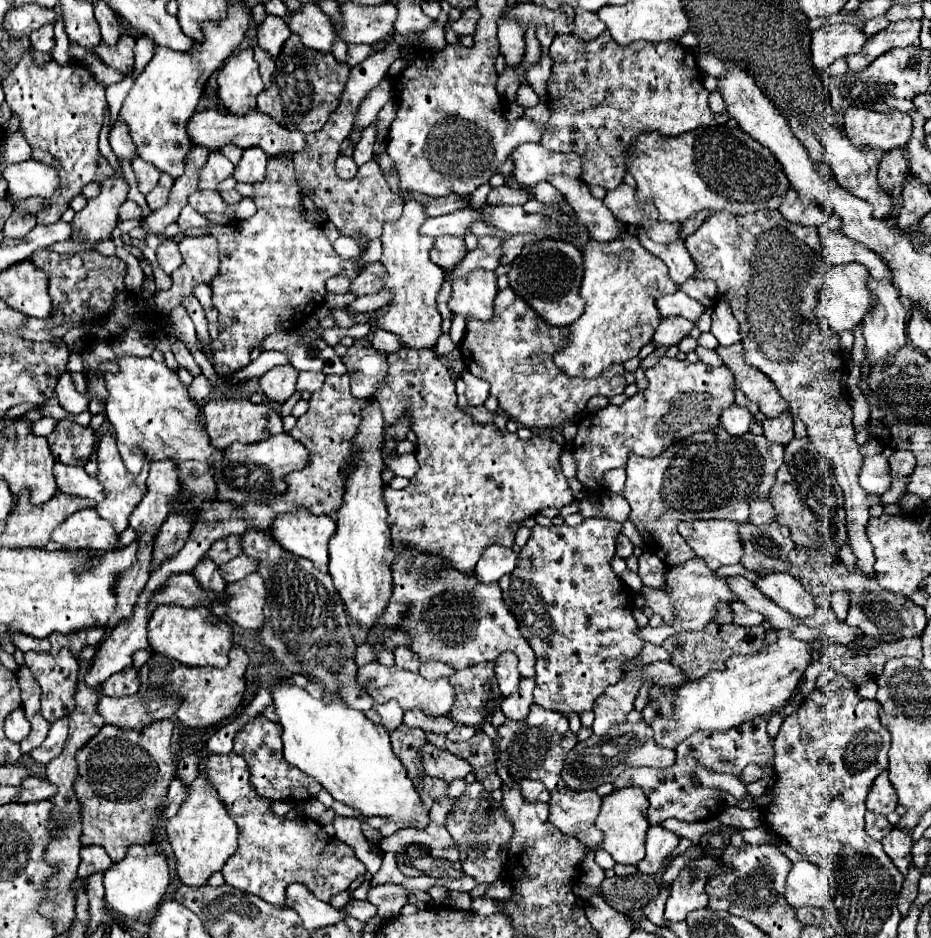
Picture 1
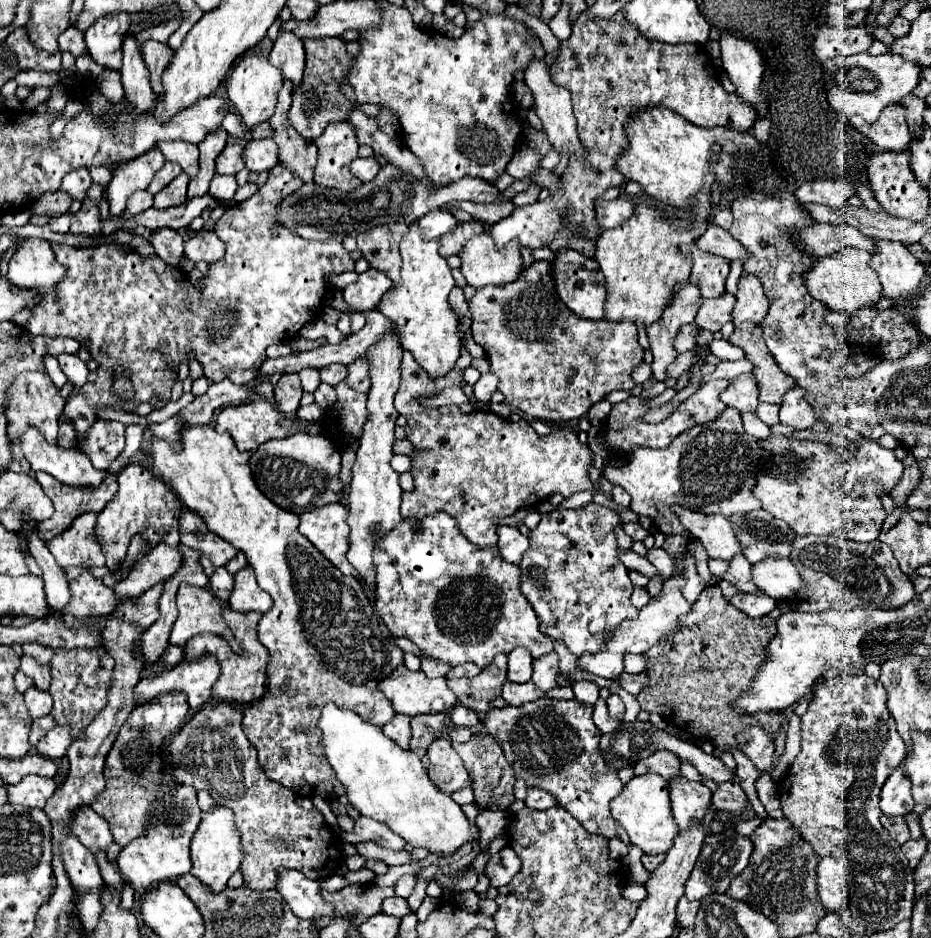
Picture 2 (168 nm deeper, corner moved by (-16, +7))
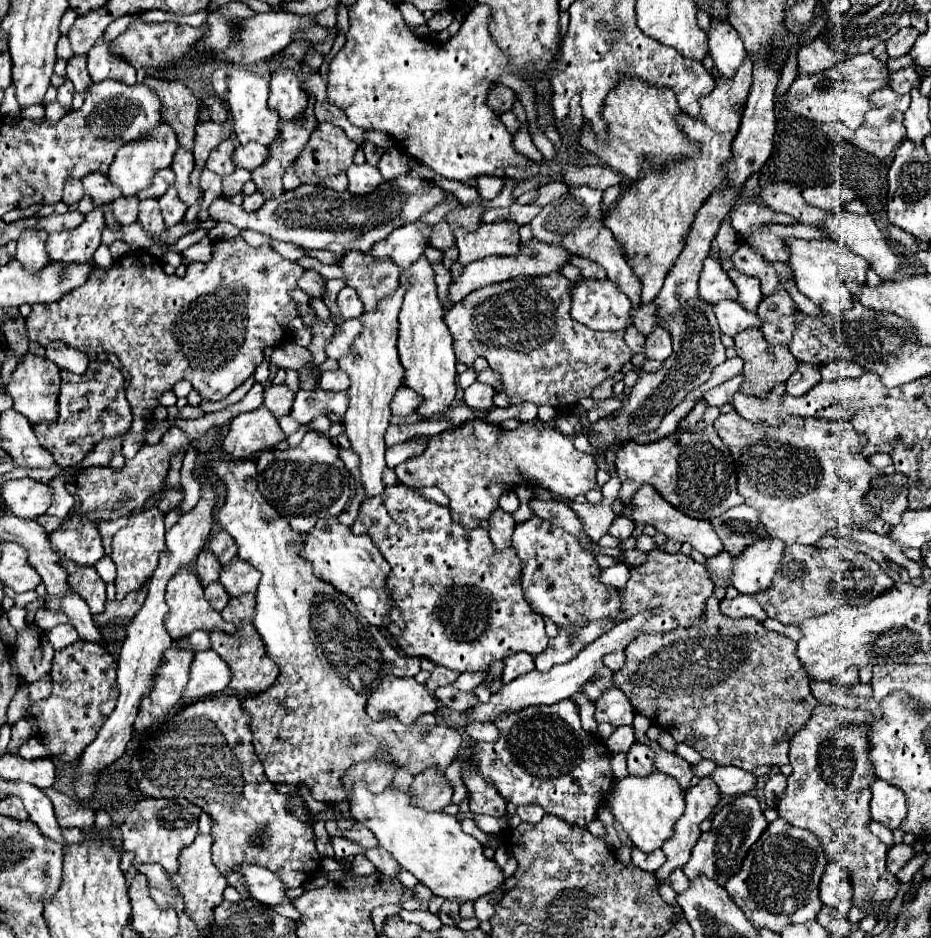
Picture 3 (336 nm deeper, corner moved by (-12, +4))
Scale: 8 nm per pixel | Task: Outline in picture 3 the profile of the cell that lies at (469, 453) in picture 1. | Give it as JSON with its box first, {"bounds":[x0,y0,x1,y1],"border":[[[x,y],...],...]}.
{"bounds":[394,420,596,528],"border":[[[470,420],[464,422],[458,428],[444,430],[436,436],[426,436],[426,448],[422,454],[408,458],[400,466],[394,468],[396,476],[404,486],[410,488],[424,488],[424,486],[438,486],[450,500],[452,518],[464,526],[464,528],[478,528],[480,518],[490,516],[500,504],[502,494],[512,492],[516,484],[528,484],[528,486],[540,486],[546,488],[558,496],[564,498],[576,498],[578,494],[586,494],[596,486],[596,462],[590,454],[578,452],[568,436],[562,432],[542,426],[536,428],[532,422],[522,422],[516,430],[504,430],[496,424],[490,424],[486,420]]]}

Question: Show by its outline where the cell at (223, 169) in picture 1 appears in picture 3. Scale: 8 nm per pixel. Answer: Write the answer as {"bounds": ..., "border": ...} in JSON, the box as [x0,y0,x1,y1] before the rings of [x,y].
{"bounds":[206,140,236,176],"border":[[[224,140],[222,144],[218,144],[218,146],[212,150],[212,154],[210,154],[208,162],[206,162],[206,168],[212,170],[212,172],[216,172],[216,174],[220,174],[220,176],[226,176],[228,172],[236,170],[236,166],[234,166],[234,162],[232,162],[232,152],[234,152],[234,148],[236,148],[236,146],[234,146],[232,140]]]}

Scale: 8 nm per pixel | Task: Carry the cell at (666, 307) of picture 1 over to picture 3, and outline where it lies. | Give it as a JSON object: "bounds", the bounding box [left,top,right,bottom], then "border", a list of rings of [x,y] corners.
{"bounds":[714,300,760,336],"border":[[[724,300],[724,302],[714,304],[714,314],[718,318],[720,330],[726,336],[734,336],[746,328],[760,326],[758,314],[744,310],[736,300]]]}

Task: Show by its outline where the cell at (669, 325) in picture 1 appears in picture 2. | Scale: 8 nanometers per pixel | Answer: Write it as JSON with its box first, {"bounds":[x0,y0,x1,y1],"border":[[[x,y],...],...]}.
{"bounds":[674,325,696,353],"border":[[[682,325],[674,337],[674,349],[678,353],[686,353],[696,345],[696,327],[694,325]]]}

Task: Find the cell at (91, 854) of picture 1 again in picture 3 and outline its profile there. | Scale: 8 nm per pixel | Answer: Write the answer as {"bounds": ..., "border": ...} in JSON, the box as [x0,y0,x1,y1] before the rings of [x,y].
{"bounds":[44,788,96,834],"border":[[[48,788],[44,792],[52,800],[56,818],[58,818],[62,828],[78,828],[84,834],[90,834],[94,830],[96,812],[88,804],[78,802],[78,800],[70,798],[70,796],[64,796],[64,794],[56,792],[54,788]]]}

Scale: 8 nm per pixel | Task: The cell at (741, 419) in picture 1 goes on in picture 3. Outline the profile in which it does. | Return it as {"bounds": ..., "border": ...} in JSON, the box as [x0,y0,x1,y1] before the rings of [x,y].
{"bounds":[704,374,744,408],"border":[[[738,374],[738,376],[730,378],[730,380],[726,380],[724,384],[712,388],[710,392],[706,392],[704,398],[706,398],[706,402],[708,402],[710,406],[718,406],[718,408],[724,406],[724,404],[730,404],[730,402],[732,402],[732,396],[734,396],[736,392],[740,392],[742,382],[744,382],[744,376]]]}

